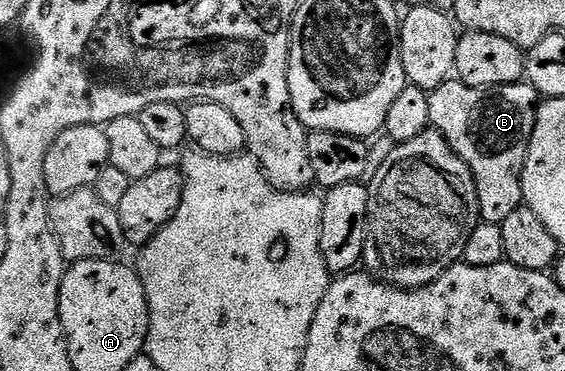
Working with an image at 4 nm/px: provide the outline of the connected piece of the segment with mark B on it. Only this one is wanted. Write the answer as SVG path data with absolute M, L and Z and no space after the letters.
M449 80L444 82L437 90L431 91L428 95L430 100L430 120L432 126L442 137L450 144L450 148L458 155L466 164L466 168L470 168L472 179L476 185L476 195L478 196L478 208L483 221L499 226L511 216L512 213L518 212L518 208L524 205L524 193L522 192L522 168L526 164L526 156L528 155L528 141L534 132L534 124L536 123L536 108L538 105L538 95L534 87L529 86L527 81L521 80L515 82L513 86L494 86L491 88L481 88L478 86L468 86L459 80Z

